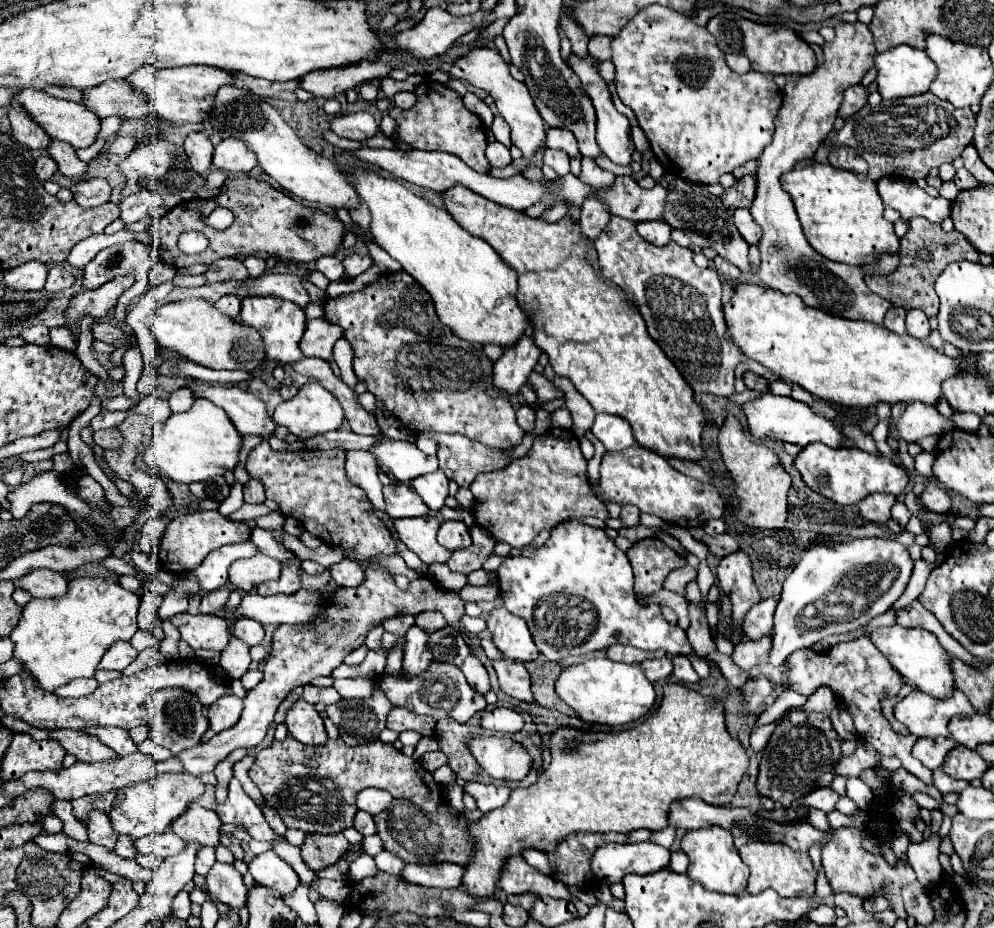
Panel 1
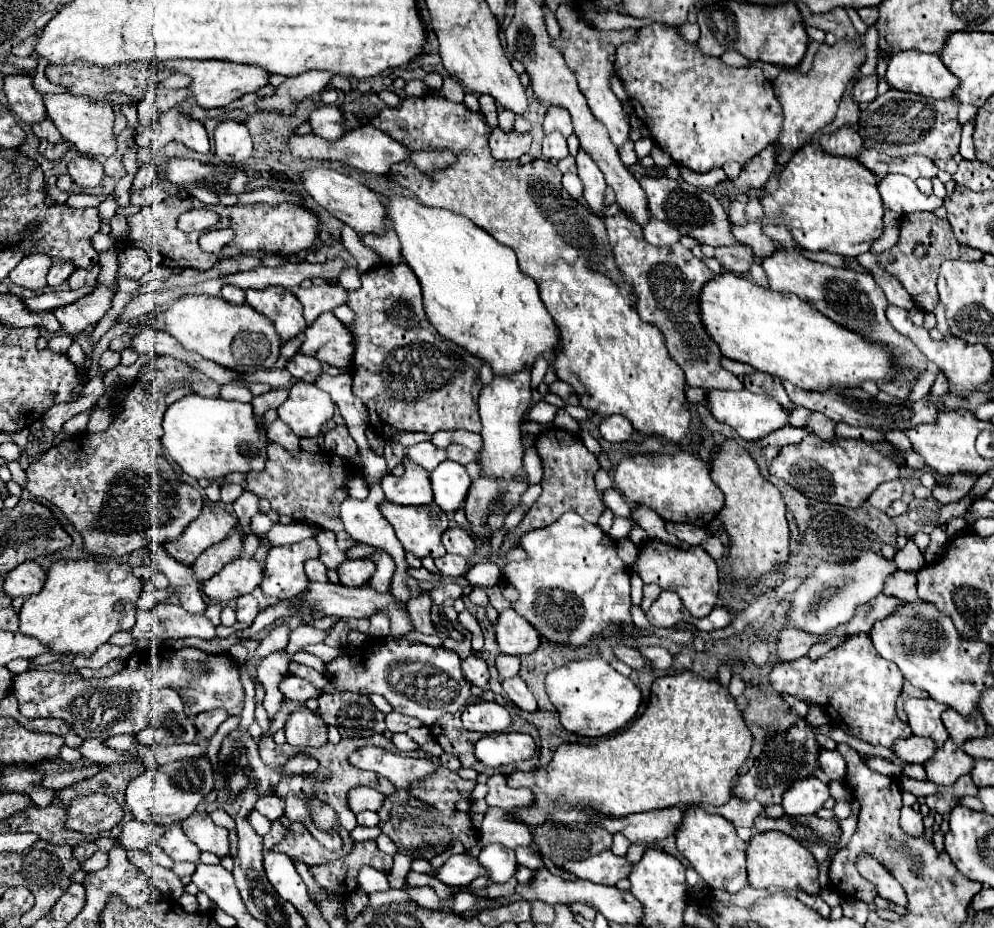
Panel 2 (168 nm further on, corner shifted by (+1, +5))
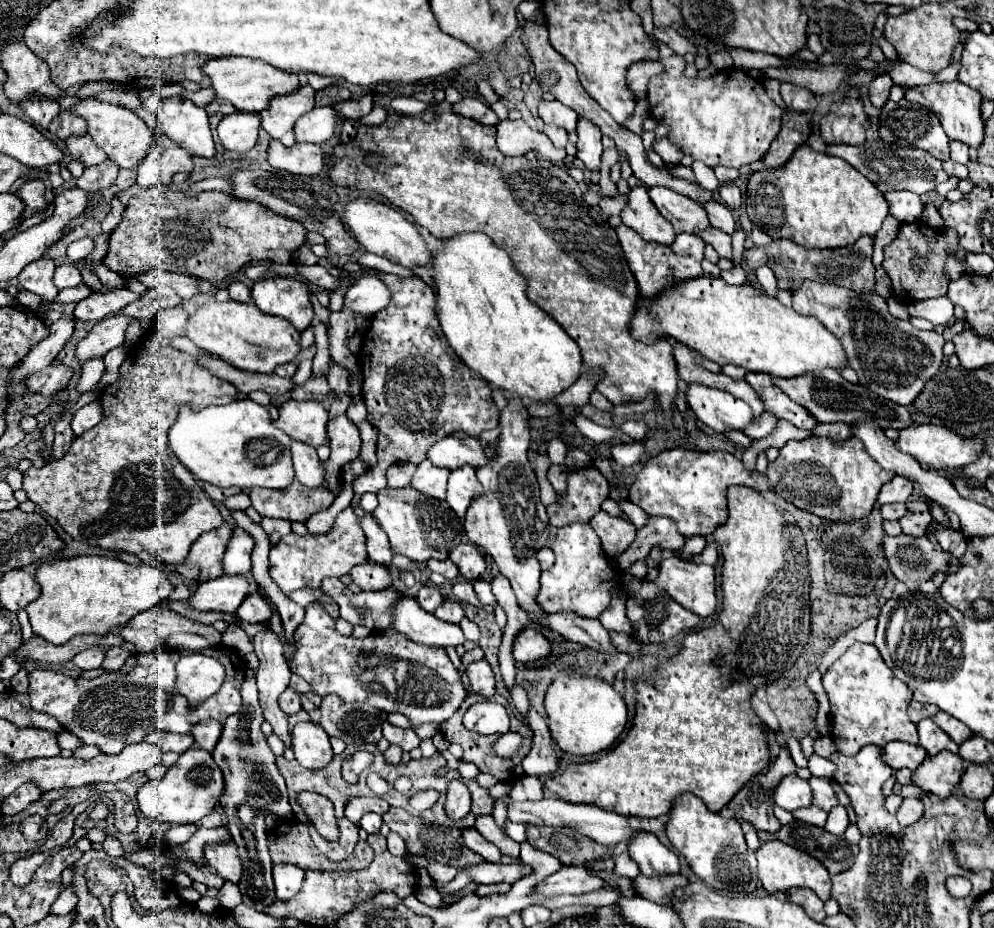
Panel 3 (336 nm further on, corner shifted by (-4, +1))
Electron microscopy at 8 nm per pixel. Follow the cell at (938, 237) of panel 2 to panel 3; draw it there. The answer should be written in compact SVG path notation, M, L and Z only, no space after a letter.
M904 223L900 225L898 237L884 247L882 267L892 279L894 295L904 303L912 303L912 301L946 295L948 275L946 275L944 263L950 255L954 255L960 263L966 261L966 251L960 247L956 231L948 227L934 231L932 227L926 227L924 223Z

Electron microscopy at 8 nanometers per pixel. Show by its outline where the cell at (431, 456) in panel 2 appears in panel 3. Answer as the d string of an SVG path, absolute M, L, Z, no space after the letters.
M444 437L428 449L428 461L444 469L456 469L464 463L478 469L486 463L486 455L482 451L480 441L474 437L466 437L466 439Z

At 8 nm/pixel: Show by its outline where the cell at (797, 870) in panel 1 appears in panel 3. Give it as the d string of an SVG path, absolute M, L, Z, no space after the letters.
M776 839L776 841L766 841L756 851L756 857L758 857L758 879L760 879L762 887L768 893L788 891L790 887L808 887L822 901L826 901L830 897L830 875L828 875L826 867L818 859L814 859L812 855L808 855L808 853L804 853L800 849L794 849L794 847L786 845L786 843L780 843Z

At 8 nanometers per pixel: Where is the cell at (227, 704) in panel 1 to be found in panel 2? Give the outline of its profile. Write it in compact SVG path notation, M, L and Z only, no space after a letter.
M211 709L211 711L205 711L205 713L199 713L195 717L195 729L205 737L205 739L211 739L215 735L215 731L219 729L219 725L227 719L229 715L223 711L223 709Z

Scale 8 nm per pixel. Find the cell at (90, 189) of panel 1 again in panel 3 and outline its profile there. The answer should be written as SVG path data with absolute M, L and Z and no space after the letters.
M86 133L80 135L80 137L66 139L66 147L68 147L72 159L82 163L84 167L100 165L106 159L106 153L100 151L100 147L96 147L96 143Z

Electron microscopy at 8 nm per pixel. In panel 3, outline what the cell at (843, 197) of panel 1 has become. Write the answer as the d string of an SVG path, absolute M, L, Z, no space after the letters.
M800 145L790 161L774 171L756 171L748 183L748 217L774 239L792 239L808 249L836 249L856 243L860 237L874 237L888 217L888 203L874 183L868 183L850 163L826 153L818 153L808 145Z

